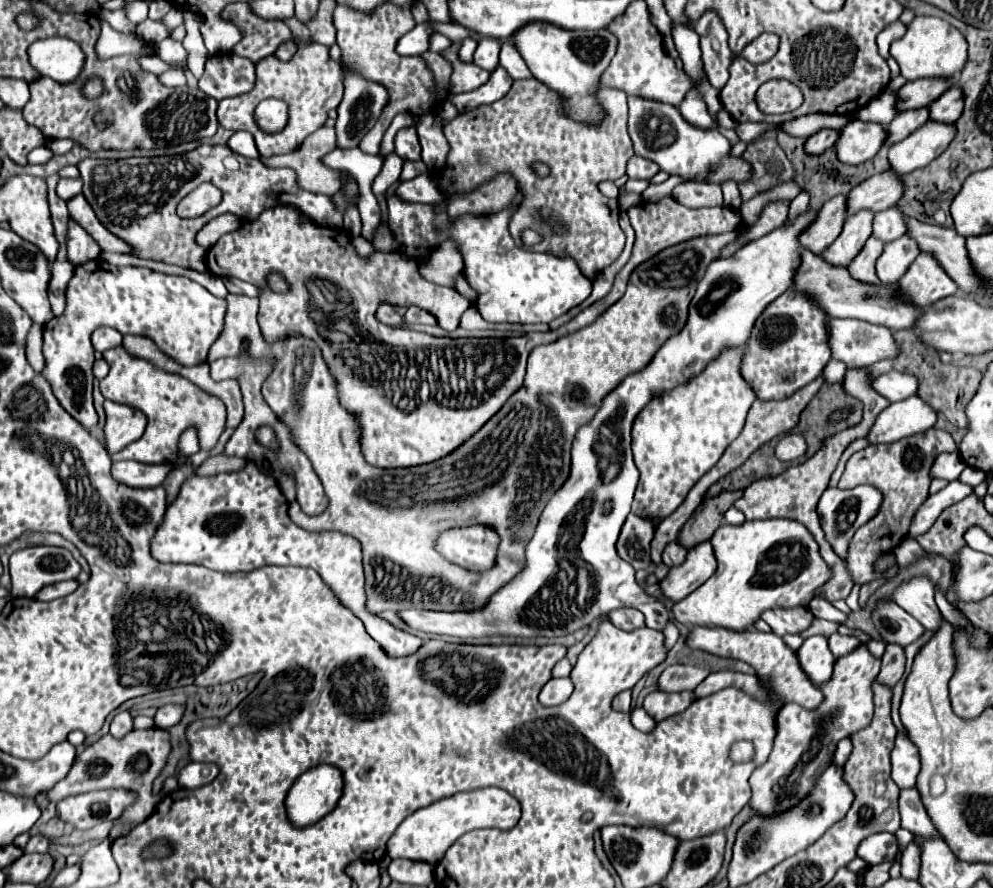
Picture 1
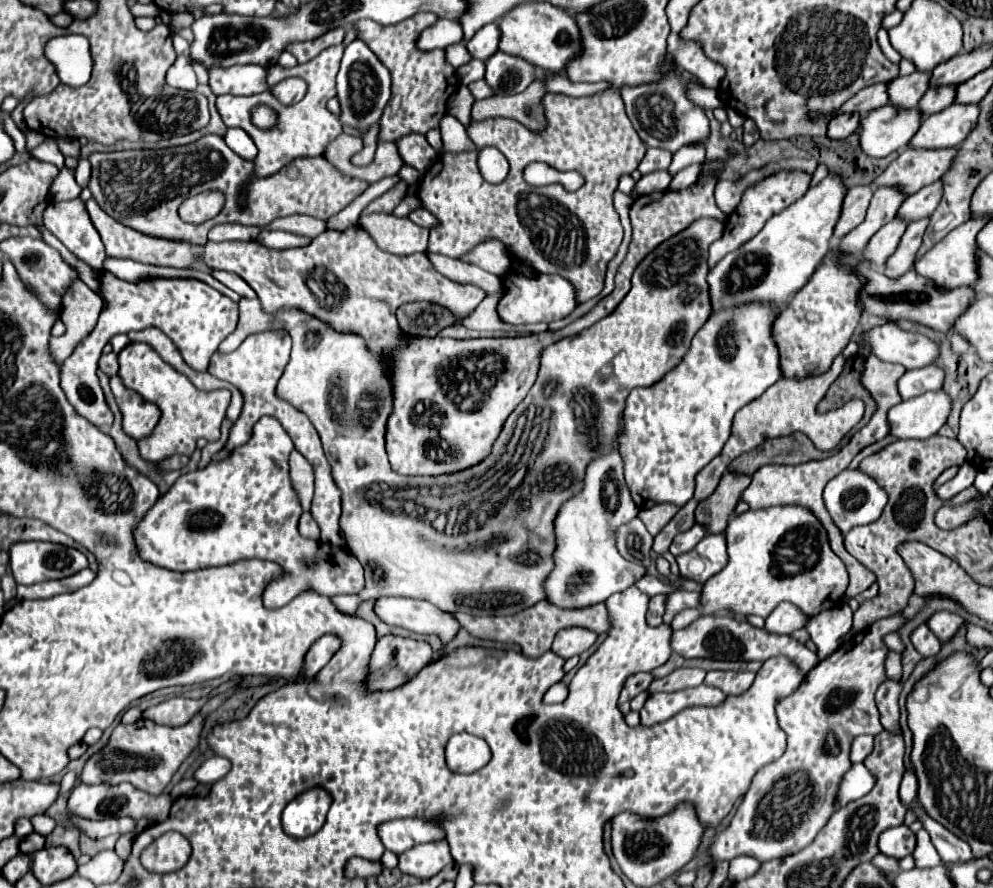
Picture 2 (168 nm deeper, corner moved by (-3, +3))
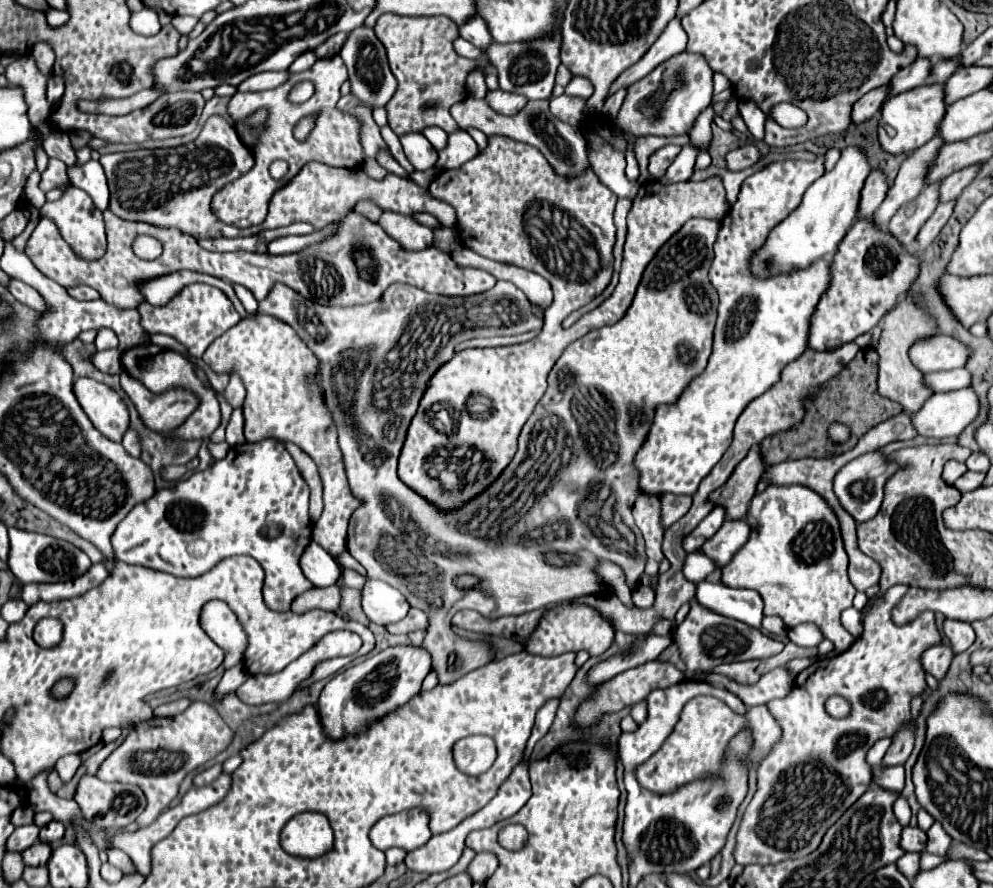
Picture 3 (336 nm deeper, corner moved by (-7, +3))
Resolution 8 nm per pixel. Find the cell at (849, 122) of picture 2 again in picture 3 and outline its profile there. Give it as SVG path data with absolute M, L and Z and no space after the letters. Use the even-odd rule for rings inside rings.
M886 86L874 88L874 92L868 92L866 96L862 96L862 100L858 100L858 104L854 104L852 108L852 122L860 124L860 122L870 120L880 110L880 106L886 102L886 98L888 98Z

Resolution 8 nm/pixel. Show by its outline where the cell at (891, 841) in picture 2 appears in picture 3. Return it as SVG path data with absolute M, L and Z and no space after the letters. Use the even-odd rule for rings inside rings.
M906 826L902 830L900 844L902 844L904 852L922 852L926 848L926 832L922 832L920 828Z

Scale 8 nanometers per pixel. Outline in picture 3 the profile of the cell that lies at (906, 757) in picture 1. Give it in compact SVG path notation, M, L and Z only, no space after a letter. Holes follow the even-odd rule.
M900 796L900 798L894 802L894 814L896 814L896 818L900 820L902 826L908 826L910 816L912 816L912 810L910 810L910 806L908 806L908 802L906 802L904 796Z

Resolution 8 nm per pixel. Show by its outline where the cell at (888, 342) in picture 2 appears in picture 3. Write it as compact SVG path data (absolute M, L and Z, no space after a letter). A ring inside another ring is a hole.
M936 334L936 336L916 340L910 346L908 356L920 372L928 374L936 370L962 368L968 358L968 348L956 338Z

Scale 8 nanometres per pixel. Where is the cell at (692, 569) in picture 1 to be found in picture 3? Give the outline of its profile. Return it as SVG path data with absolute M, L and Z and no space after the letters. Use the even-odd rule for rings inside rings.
M726 520L720 530L702 544L702 552L706 552L706 556L710 556L710 560L714 560L714 564L718 564L718 568L724 568L732 556L746 544L750 536L750 528L744 520Z

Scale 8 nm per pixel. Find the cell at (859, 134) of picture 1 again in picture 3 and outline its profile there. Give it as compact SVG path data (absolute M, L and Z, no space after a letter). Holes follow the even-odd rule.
M942 84L918 86L914 90L888 98L886 104L882 104L880 120L878 120L878 140L882 144L882 150L890 154L914 152L936 134L944 112L946 112L946 104L942 94Z

